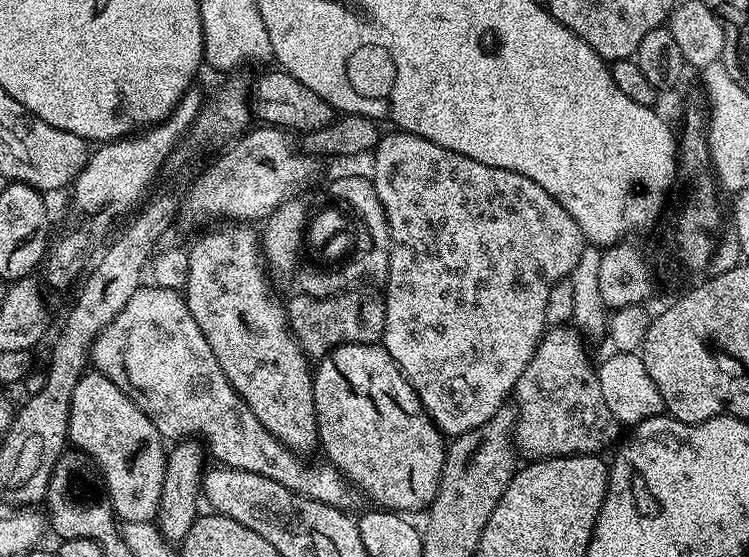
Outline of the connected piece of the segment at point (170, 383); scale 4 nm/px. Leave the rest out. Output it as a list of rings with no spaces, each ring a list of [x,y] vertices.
[[[149,287],[139,288],[130,302],[122,306],[122,314],[98,333],[90,351],[91,367],[121,388],[144,411],[146,418],[154,422],[165,441],[199,438],[217,465],[260,474],[314,502],[352,510],[357,489],[337,468],[327,462],[308,465],[303,455],[280,444],[254,418],[254,410],[246,406],[222,374],[218,358],[210,350],[206,334],[198,330],[198,322],[194,322],[194,314],[190,314],[183,295],[174,289]]]

